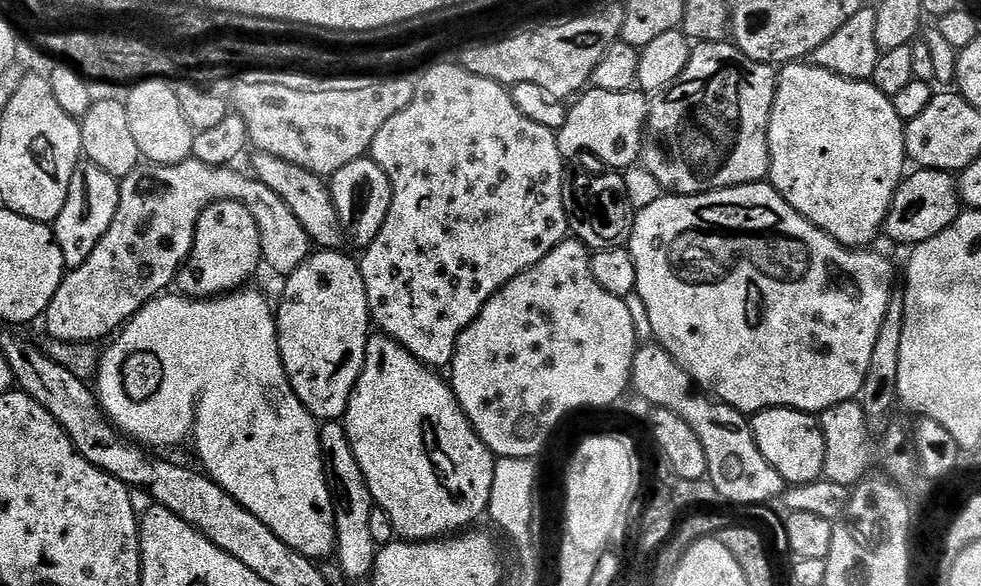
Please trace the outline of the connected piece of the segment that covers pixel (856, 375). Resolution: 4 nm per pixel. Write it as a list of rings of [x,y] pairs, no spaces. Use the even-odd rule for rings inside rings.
[[[768,182],[720,188],[717,192],[704,192],[700,196],[661,195],[658,202],[650,202],[650,206],[635,213],[632,236],[626,247],[634,258],[635,295],[640,296],[644,303],[648,324],[656,335],[653,336],[655,343],[665,348],[697,389],[703,390],[709,397],[745,414],[765,412],[768,408],[793,408],[799,412],[819,414],[859,397],[862,382],[866,382],[866,370],[870,370],[870,354],[874,354],[890,298],[898,284],[898,272],[896,276],[891,262],[882,253],[843,248],[818,226],[802,218],[802,214],[785,202]]]

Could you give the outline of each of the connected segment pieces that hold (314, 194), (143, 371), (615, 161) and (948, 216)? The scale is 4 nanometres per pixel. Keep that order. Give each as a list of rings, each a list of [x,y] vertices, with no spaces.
[[[255,151],[251,156],[253,156],[250,162],[251,173],[290,206],[290,210],[306,230],[313,245],[323,251],[339,251],[344,246],[346,237],[341,220],[338,218],[337,208],[333,204],[329,185],[321,177],[306,171],[305,168],[275,158],[272,154]]]
[[[252,286],[215,298],[172,295],[161,294],[149,302],[111,341],[112,348],[99,357],[94,391],[105,416],[129,440],[149,449],[168,448],[187,438],[192,407],[200,396],[196,404],[196,452],[204,463],[203,471],[254,518],[262,518],[286,546],[324,562],[336,550],[336,511],[324,473],[320,424],[294,394],[286,366],[282,366],[273,301],[271,304]]]
[[[589,87],[576,102],[576,105],[567,109],[565,125],[558,131],[556,141],[560,153],[566,158],[572,158],[579,152],[589,152],[612,170],[633,167],[640,159],[644,123],[648,120],[649,97],[639,90],[615,92]]]
[[[922,168],[905,175],[901,180],[894,198],[890,202],[890,210],[884,219],[883,235],[889,236],[896,244],[915,246],[934,238],[934,234],[942,234],[956,221],[962,211],[957,181],[953,173],[939,172]]]

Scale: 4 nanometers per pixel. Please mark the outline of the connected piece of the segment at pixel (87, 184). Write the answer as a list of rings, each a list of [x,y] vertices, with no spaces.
[[[82,162],[74,170],[74,178],[70,182],[70,190],[66,198],[66,206],[62,206],[62,214],[54,221],[56,241],[62,250],[65,269],[71,270],[82,266],[90,254],[94,254],[94,246],[102,242],[102,234],[110,230],[110,222],[114,222],[114,214],[118,214],[118,198],[120,197],[120,181],[116,180],[102,166]]]

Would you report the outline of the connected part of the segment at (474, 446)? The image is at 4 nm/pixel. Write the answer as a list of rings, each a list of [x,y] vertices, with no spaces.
[[[383,334],[369,335],[368,345],[366,346],[366,362],[362,366],[362,374],[350,394],[348,409],[342,421],[350,446],[354,450],[354,458],[358,458],[358,466],[366,478],[366,486],[370,486],[373,505],[388,515],[392,523],[393,533],[404,542],[438,540],[471,529],[475,525],[472,523],[480,515],[483,517],[487,513],[488,503],[490,502],[490,486],[494,486],[494,470],[496,469],[497,457],[485,446],[482,438],[472,428],[472,424],[462,410],[458,398],[452,393],[451,383],[445,377],[443,380],[440,376],[443,375],[439,371],[429,368],[427,364],[423,364],[421,360],[414,358],[414,354],[410,354],[410,350],[406,350],[398,342],[394,342],[394,338]]]

